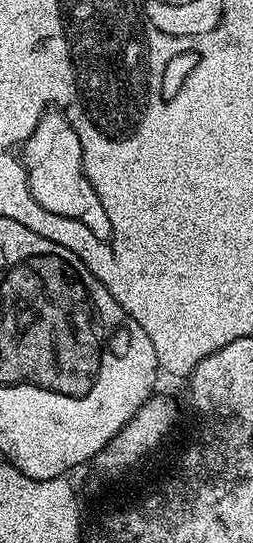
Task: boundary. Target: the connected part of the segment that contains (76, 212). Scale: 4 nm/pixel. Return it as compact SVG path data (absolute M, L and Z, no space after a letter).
M49 110L43 115L20 151L22 164L26 166L26 180L30 183L34 202L48 209L48 213L78 219L80 225L88 225L88 230L97 239L109 240L114 230L108 221L108 213L104 213L104 205L100 205L96 189L92 189L89 181L84 181L86 175L80 175L76 163L72 163L72 155L82 153L81 149L72 149L76 147L72 145L72 128L74 124L57 110Z

